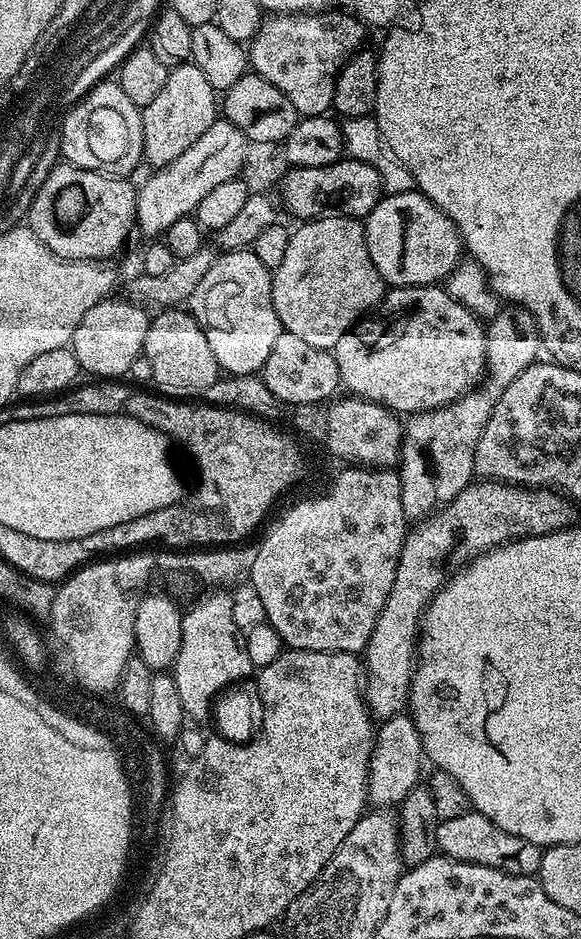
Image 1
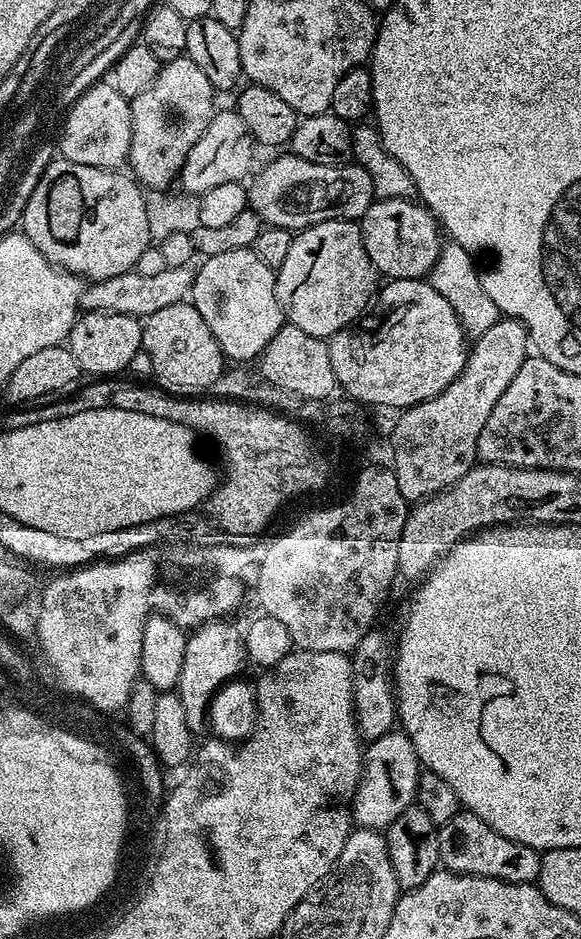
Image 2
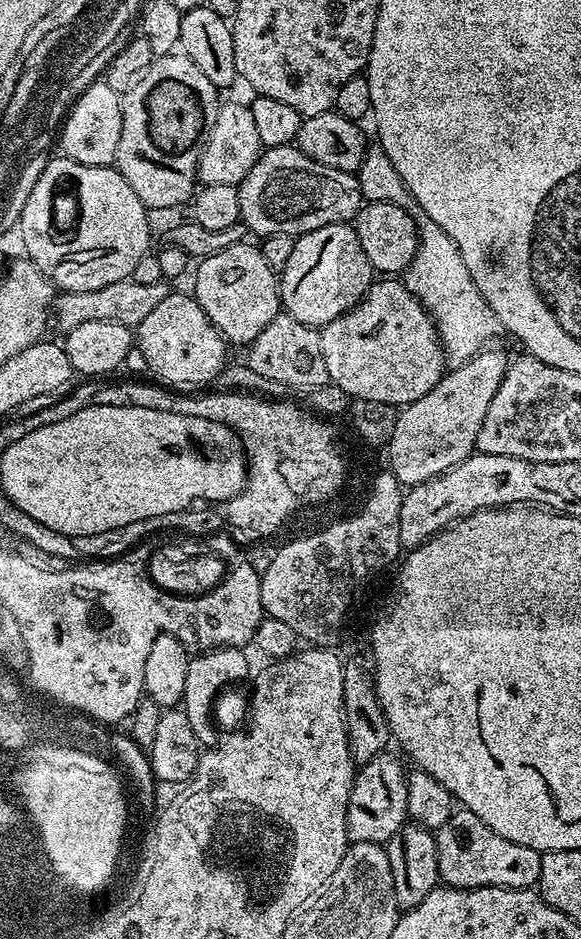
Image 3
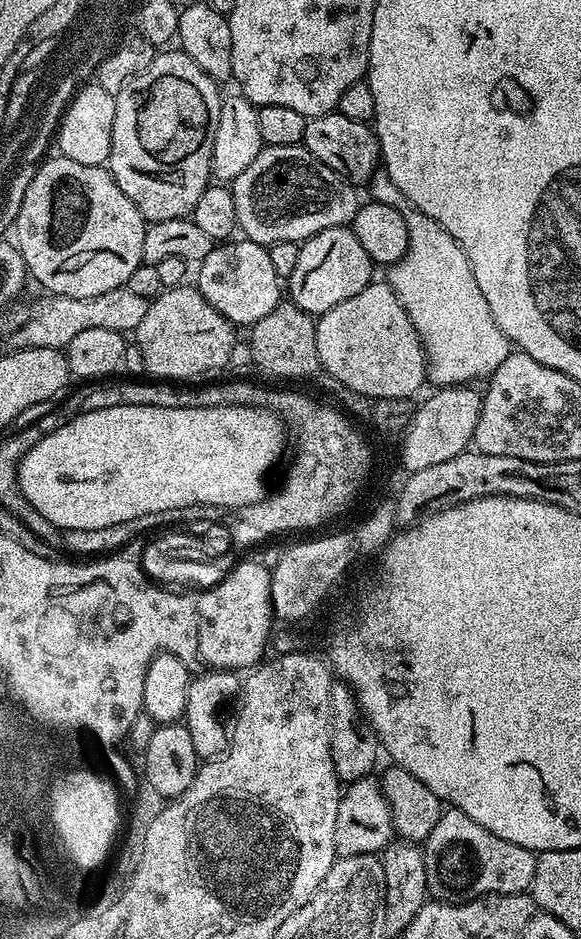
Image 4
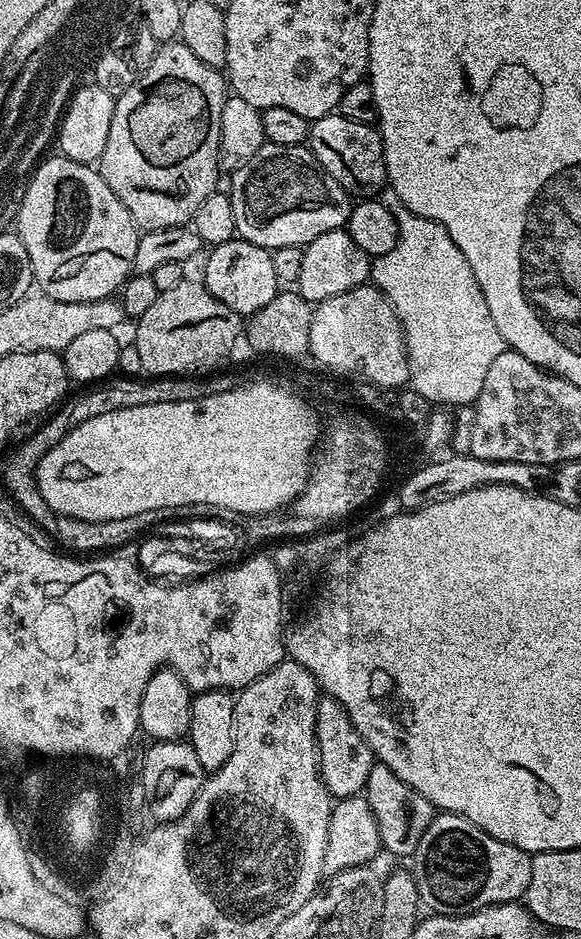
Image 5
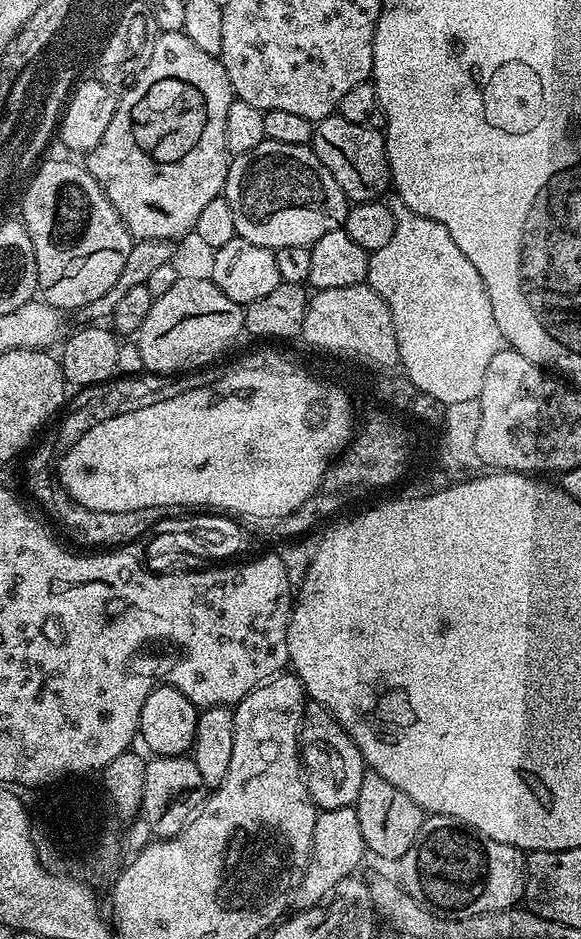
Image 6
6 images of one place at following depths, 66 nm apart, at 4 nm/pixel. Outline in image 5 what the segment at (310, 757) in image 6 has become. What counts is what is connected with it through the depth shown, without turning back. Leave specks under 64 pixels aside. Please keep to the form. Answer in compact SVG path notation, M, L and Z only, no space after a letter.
M326 695L316 701L316 752L320 755L320 777L330 795L343 798L363 793L374 763L372 751L350 722L346 710Z

